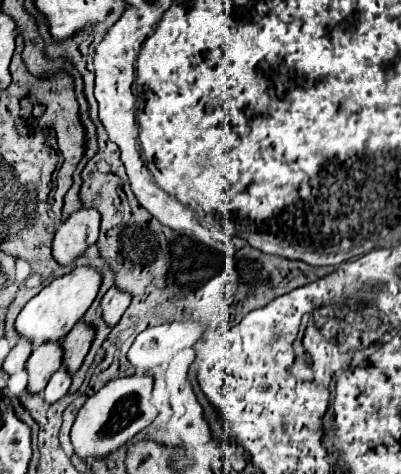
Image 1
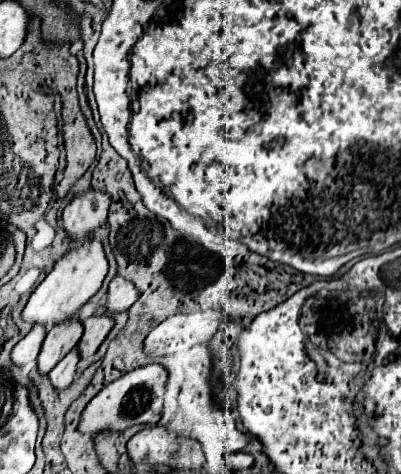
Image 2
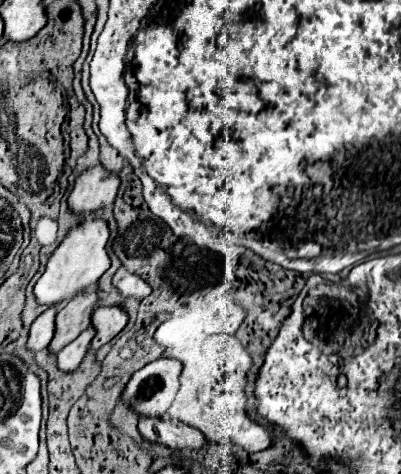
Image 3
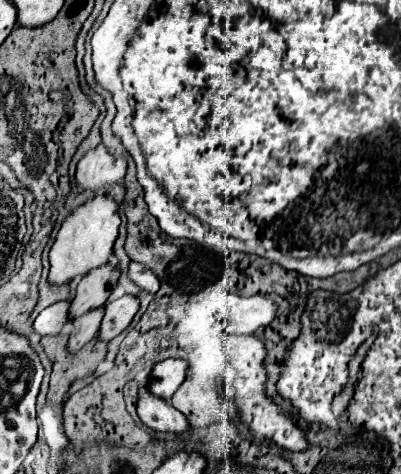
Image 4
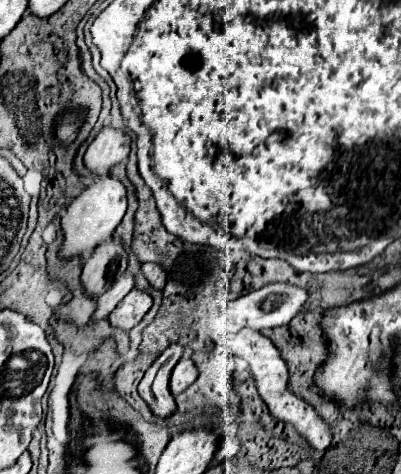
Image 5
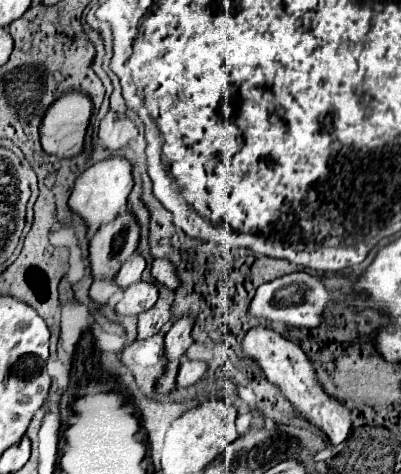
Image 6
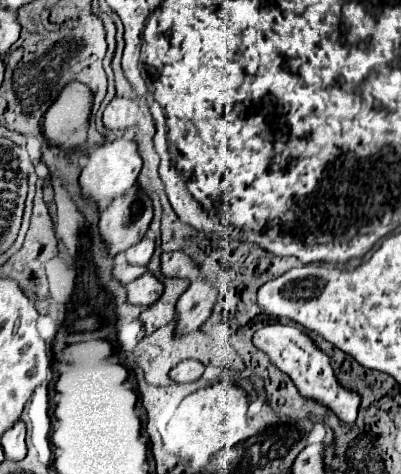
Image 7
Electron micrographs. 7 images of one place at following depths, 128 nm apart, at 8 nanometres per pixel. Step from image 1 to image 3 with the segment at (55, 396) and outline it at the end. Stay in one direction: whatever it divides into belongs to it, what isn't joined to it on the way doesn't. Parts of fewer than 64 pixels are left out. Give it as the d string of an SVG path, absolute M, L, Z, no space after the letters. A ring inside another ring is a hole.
M88 326L78 338L74 338L70 344L66 344L58 352L58 364L60 364L60 368L64 368L64 372L72 372L72 368L78 368L86 350L90 348L90 342L92 342L94 334L96 334L94 326Z

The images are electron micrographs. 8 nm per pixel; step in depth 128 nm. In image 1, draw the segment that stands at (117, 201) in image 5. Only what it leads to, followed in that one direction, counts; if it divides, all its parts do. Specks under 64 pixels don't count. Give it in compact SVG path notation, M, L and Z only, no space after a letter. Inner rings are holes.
M92 266L74 268L72 272L52 280L22 308L16 318L16 330L20 332L20 336L30 338L32 344L42 344L44 340L62 340L94 302L100 288L100 280L100 272Z

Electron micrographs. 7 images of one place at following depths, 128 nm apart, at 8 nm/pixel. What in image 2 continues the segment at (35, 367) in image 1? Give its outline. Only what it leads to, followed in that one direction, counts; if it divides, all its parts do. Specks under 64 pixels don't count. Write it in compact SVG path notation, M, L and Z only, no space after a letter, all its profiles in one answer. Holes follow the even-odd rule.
M78 314L70 320L64 320L60 324L56 324L44 344L42 344L42 350L40 350L40 356L38 356L38 370L48 374L80 340L82 336L82 322L78 318Z

